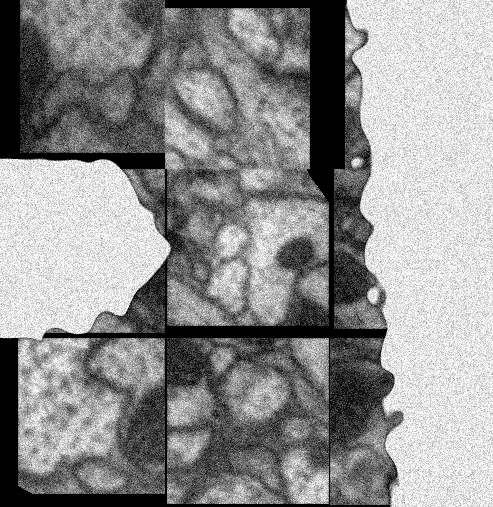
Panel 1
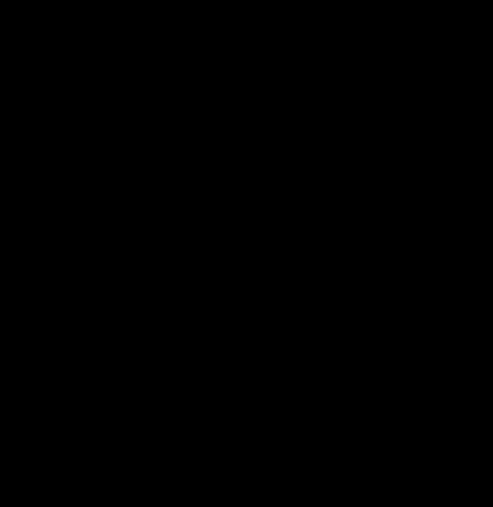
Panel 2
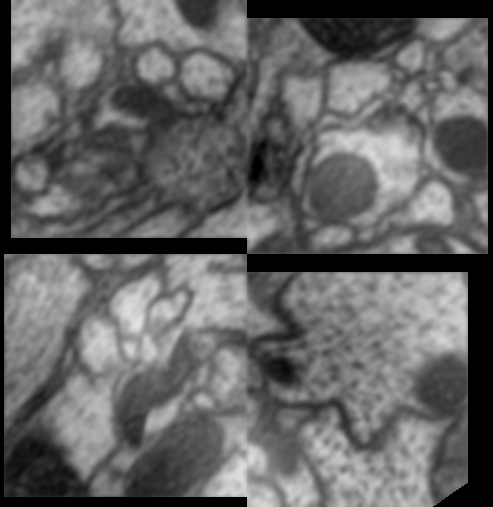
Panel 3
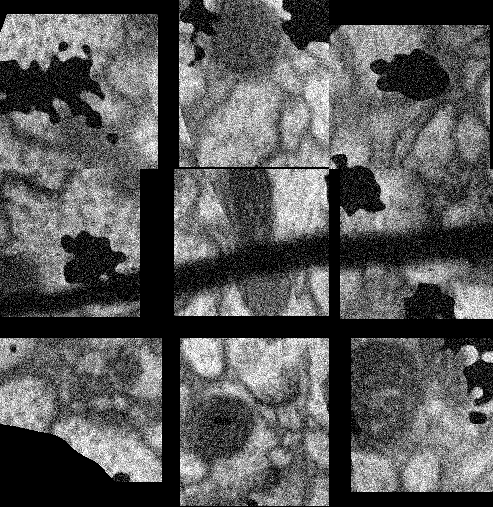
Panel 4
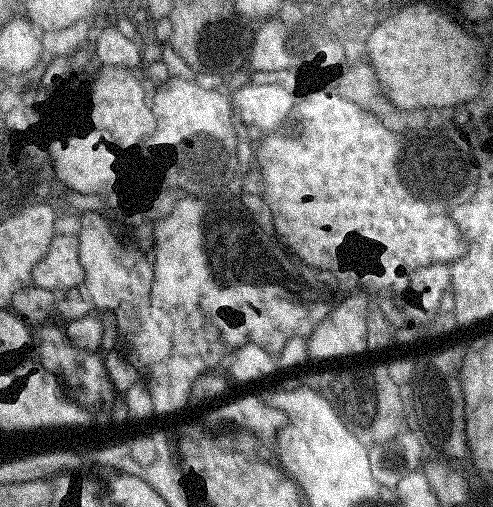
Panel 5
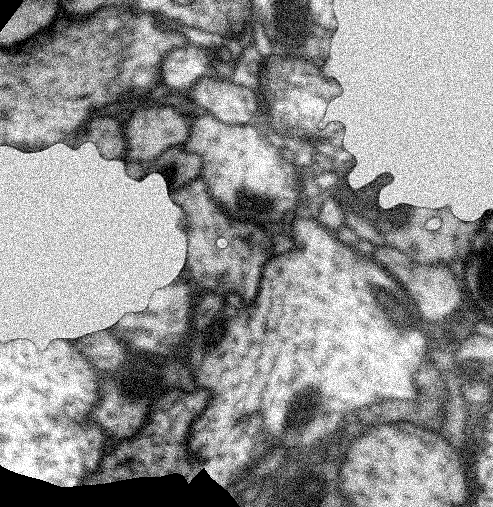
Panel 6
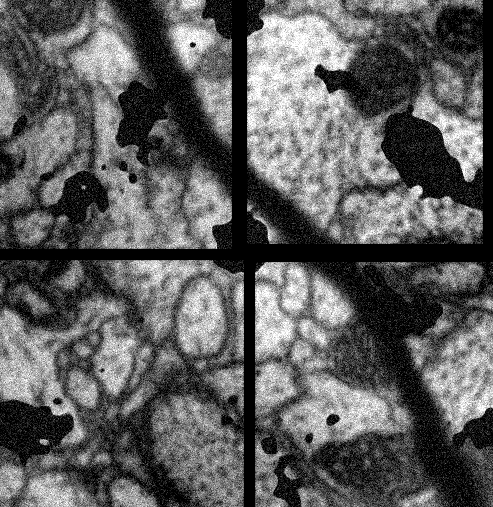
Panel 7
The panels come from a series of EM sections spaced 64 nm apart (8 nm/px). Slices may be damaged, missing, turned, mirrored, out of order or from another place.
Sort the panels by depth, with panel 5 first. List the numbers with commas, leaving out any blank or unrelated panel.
5, 1, 7, 4, 3, 6

